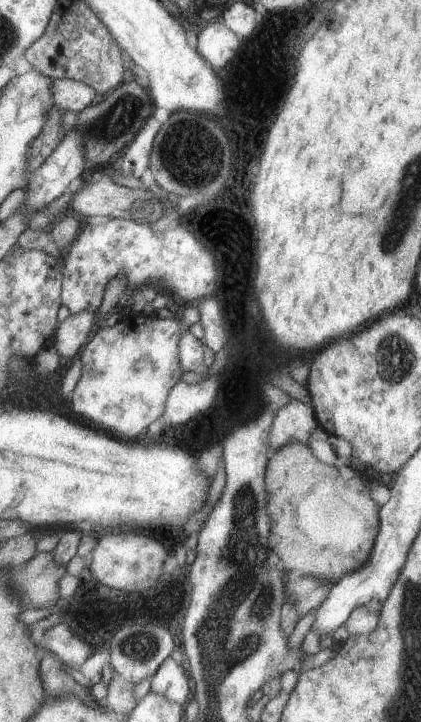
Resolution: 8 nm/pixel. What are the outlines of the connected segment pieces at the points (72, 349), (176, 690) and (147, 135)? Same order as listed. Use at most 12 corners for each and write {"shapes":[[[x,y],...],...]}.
{"shapes":[[[94,312],[70,314],[51,345],[70,360],[89,341]],[[168,657],[153,676],[151,692],[183,706],[192,681]],[[156,118],[122,151],[117,168],[140,178],[149,168],[152,138],[160,130]]]}

